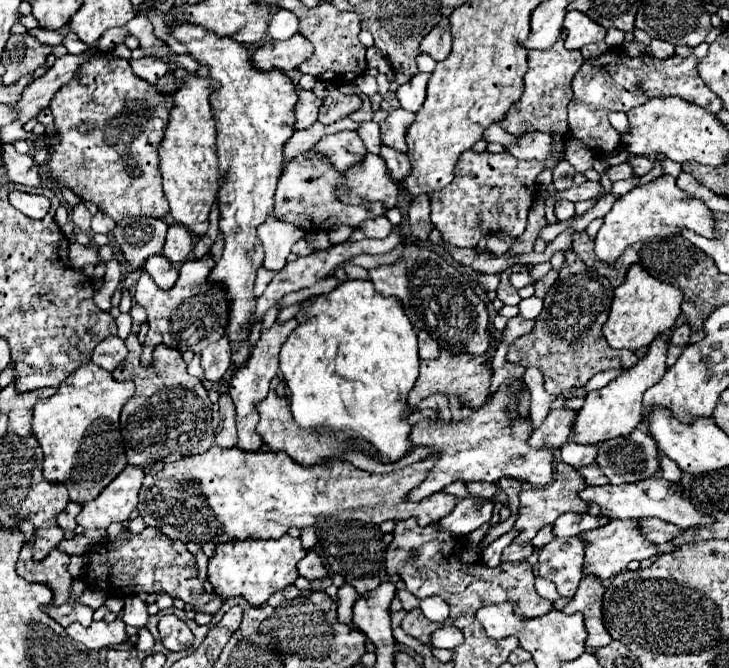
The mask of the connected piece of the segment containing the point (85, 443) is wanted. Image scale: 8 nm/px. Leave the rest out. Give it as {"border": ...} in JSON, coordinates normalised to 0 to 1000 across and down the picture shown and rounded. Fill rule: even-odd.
{"border":[[[118,543],[80,579],[77,591],[49,603],[44,648],[60,675],[60,714],[91,723],[99,750],[121,753],[176,696],[162,624],[181,591],[181,570],[159,570],[151,555]]]}

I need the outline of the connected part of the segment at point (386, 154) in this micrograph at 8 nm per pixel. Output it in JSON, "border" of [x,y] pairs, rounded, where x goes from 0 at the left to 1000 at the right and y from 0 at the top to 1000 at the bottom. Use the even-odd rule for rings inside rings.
{"border":[[[524,217],[524,223],[521,223],[521,235],[529,241],[529,247],[532,247],[535,259],[538,259],[538,268],[546,271],[546,268],[554,268],[554,262],[560,262],[560,256],[562,256],[562,244],[560,244],[557,229],[549,229],[549,226],[538,223],[538,220]]]}

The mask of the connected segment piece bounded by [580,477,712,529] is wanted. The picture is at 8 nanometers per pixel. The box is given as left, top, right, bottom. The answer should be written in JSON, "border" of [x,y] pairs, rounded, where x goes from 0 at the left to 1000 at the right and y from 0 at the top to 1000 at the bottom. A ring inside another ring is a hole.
{"border":[[[894,714],[894,717],[883,717],[881,723],[864,723],[856,729],[845,729],[845,726],[823,726],[823,729],[812,729],[804,726],[796,735],[796,744],[804,753],[820,753],[826,762],[826,771],[837,774],[837,777],[878,777],[878,774],[903,774],[914,783],[925,783],[933,792],[947,792],[947,789],[957,789],[957,786],[968,786],[977,783],[971,777],[971,771],[966,771],[963,765],[955,765],[949,759],[949,753],[944,753],[944,747],[933,744],[933,735],[927,729],[927,723],[914,720],[908,714]]]}

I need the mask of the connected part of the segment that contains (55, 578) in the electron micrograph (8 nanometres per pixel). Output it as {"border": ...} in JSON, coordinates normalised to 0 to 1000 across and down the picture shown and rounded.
{"border":[[[36,810],[22,852],[25,861],[33,864],[41,873],[63,873],[66,879],[71,879],[74,885],[74,906],[85,906],[93,900],[96,894],[96,873],[99,864],[93,861],[93,843],[96,843],[96,831],[82,825],[82,822],[71,822],[63,837],[58,840],[47,840],[44,837],[44,810]]]}

